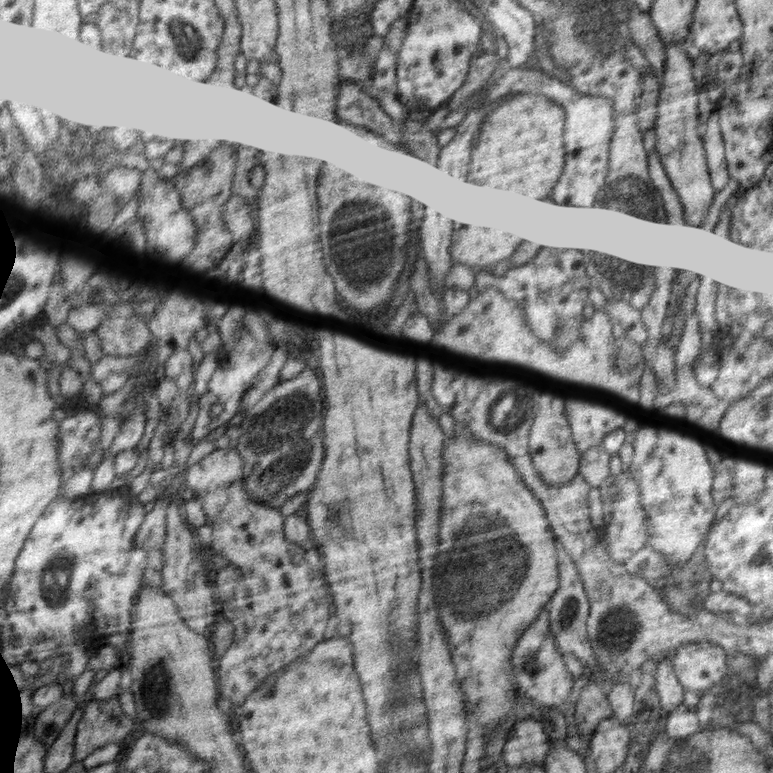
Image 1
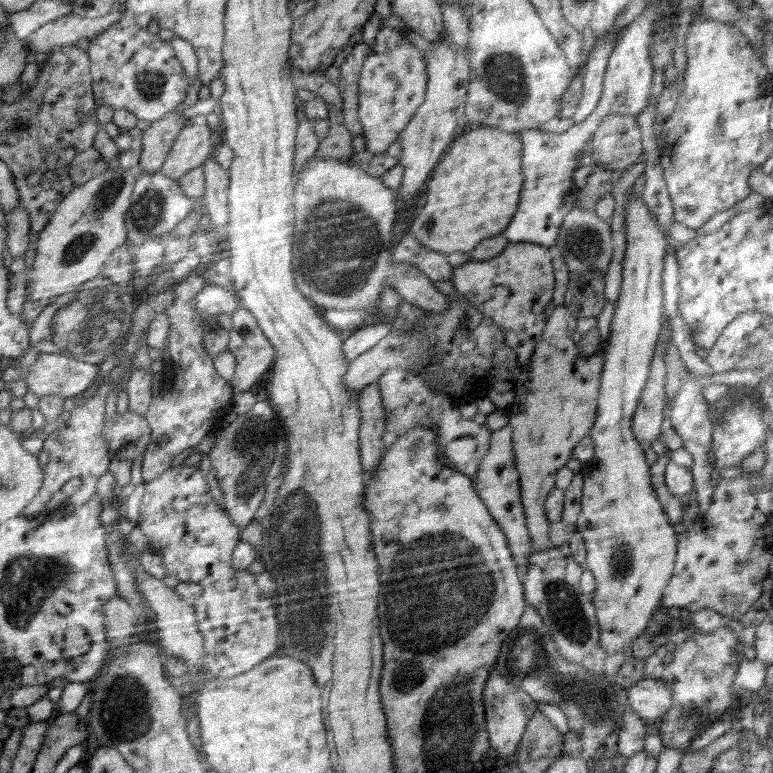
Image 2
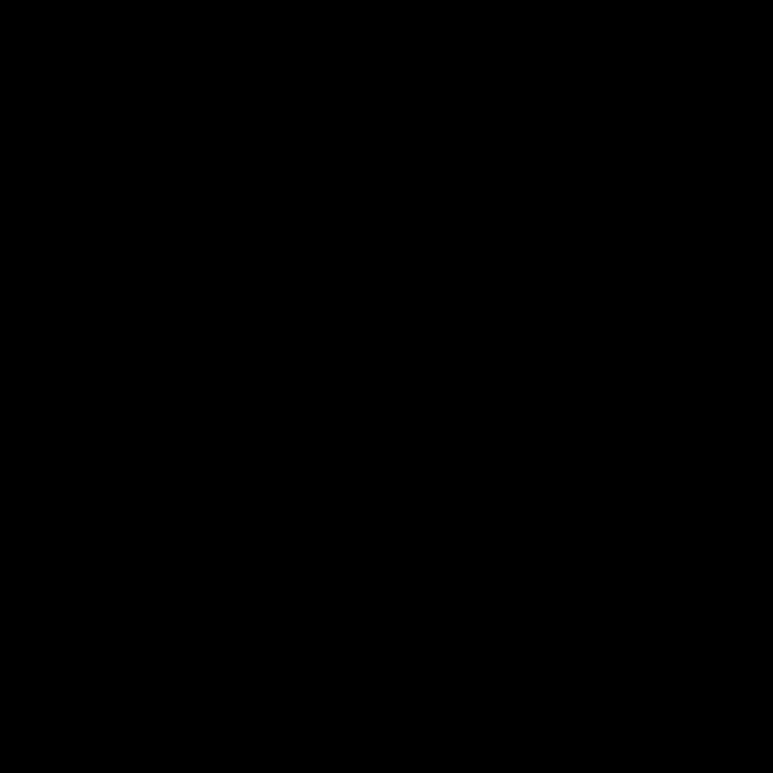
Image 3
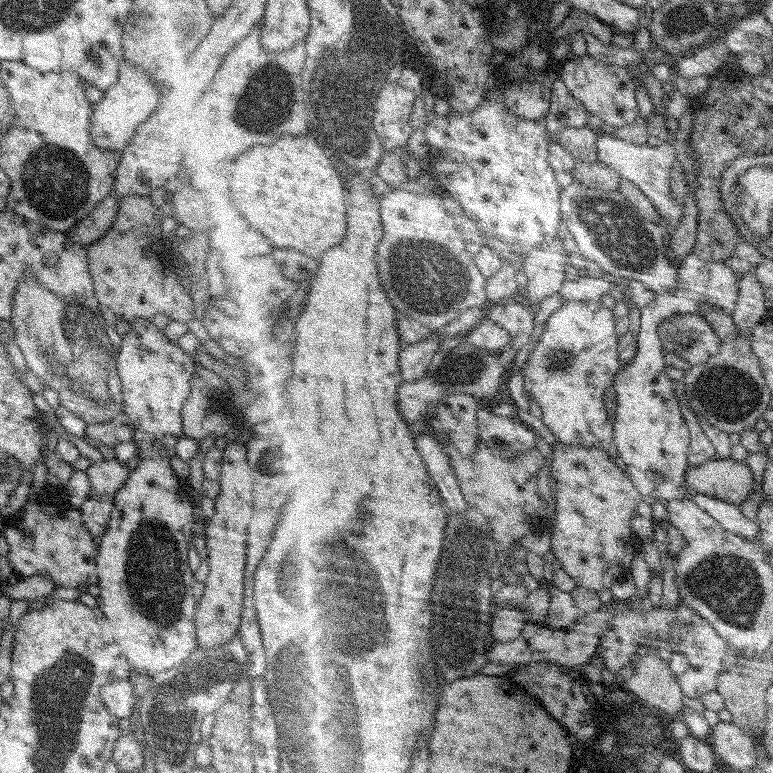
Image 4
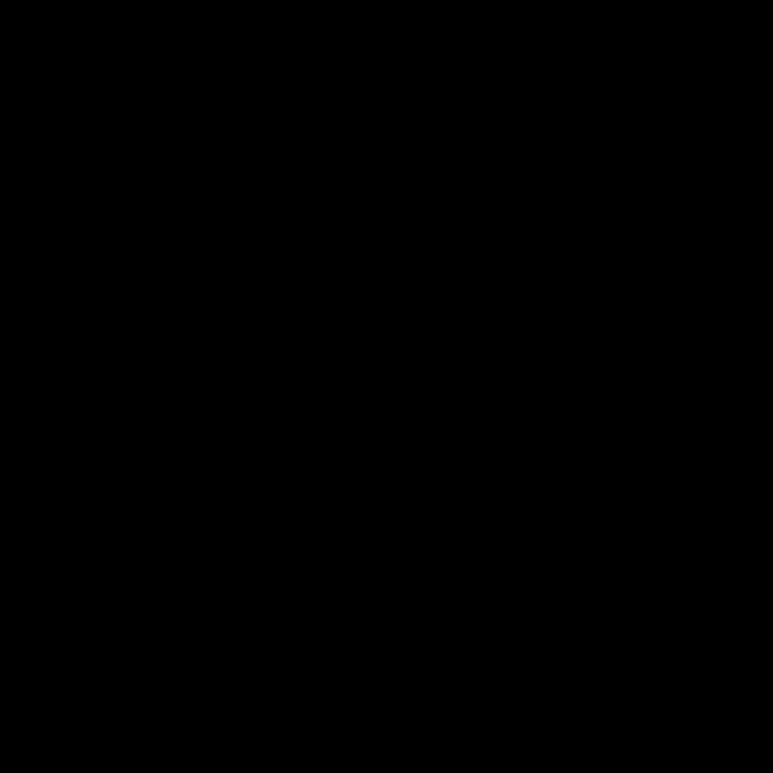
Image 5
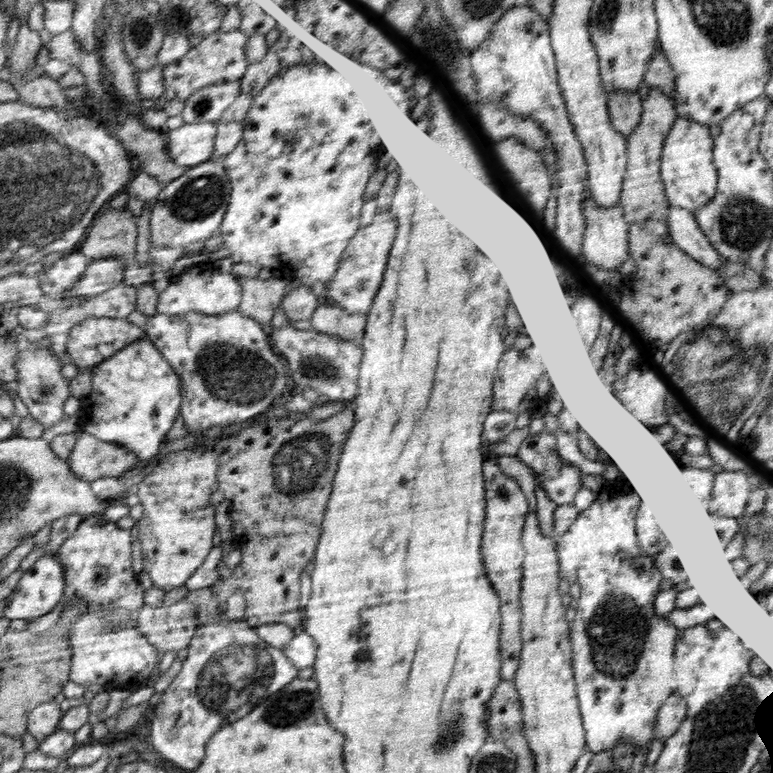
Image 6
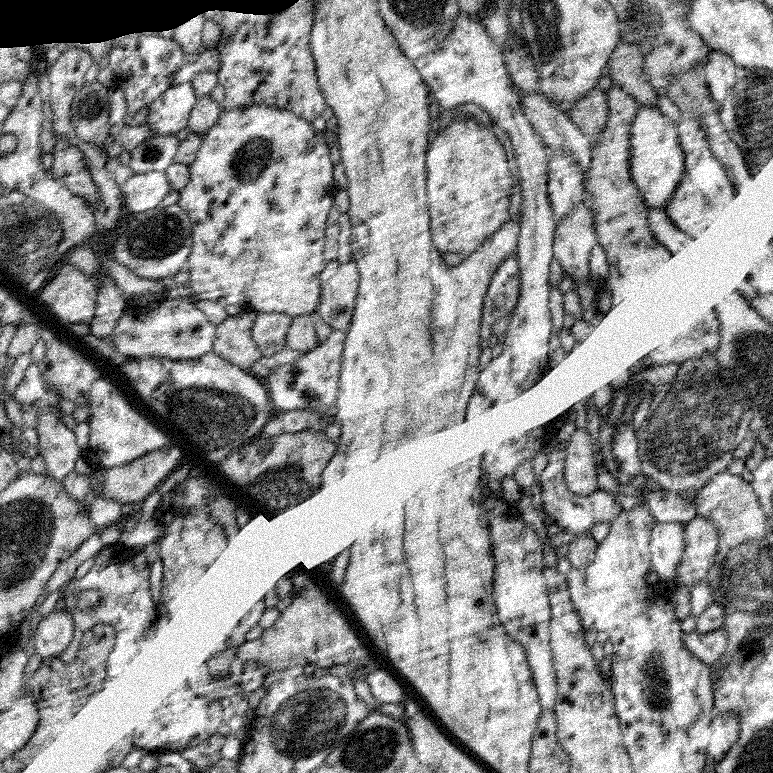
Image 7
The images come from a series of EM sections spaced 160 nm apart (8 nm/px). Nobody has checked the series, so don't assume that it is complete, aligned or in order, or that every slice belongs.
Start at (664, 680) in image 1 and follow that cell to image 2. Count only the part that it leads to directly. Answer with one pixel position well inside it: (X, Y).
(631, 737)

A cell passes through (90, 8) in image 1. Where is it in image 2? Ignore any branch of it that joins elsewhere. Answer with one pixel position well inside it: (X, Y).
(66, 32)

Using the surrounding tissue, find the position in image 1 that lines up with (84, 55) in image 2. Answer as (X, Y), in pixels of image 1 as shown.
(133, 12)

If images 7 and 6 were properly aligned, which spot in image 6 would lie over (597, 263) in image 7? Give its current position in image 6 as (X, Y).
(633, 281)

